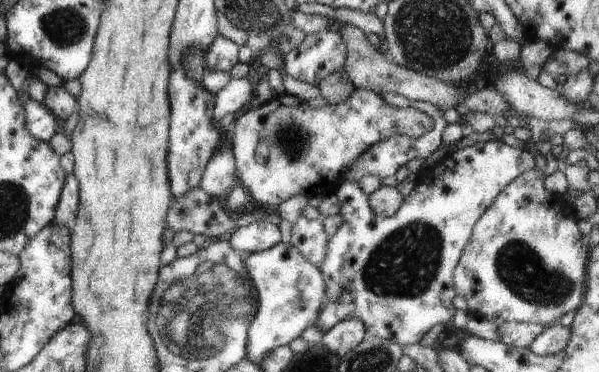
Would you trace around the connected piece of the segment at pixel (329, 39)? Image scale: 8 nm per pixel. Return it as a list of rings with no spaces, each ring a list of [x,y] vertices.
[[[338,28],[309,33],[284,57],[283,69],[297,81],[319,86],[323,77],[344,69],[347,49]]]

